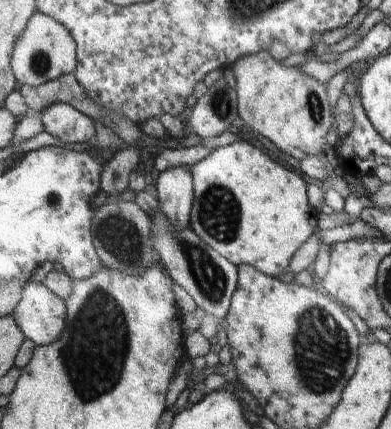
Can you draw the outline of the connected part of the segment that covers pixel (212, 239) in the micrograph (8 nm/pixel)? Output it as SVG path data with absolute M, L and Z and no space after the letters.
M241 139L223 148L211 149L203 160L188 170L193 191L188 227L196 237L234 267L249 265L261 274L276 278L287 271L294 252L317 227L316 212L308 205L302 178L289 166Z

